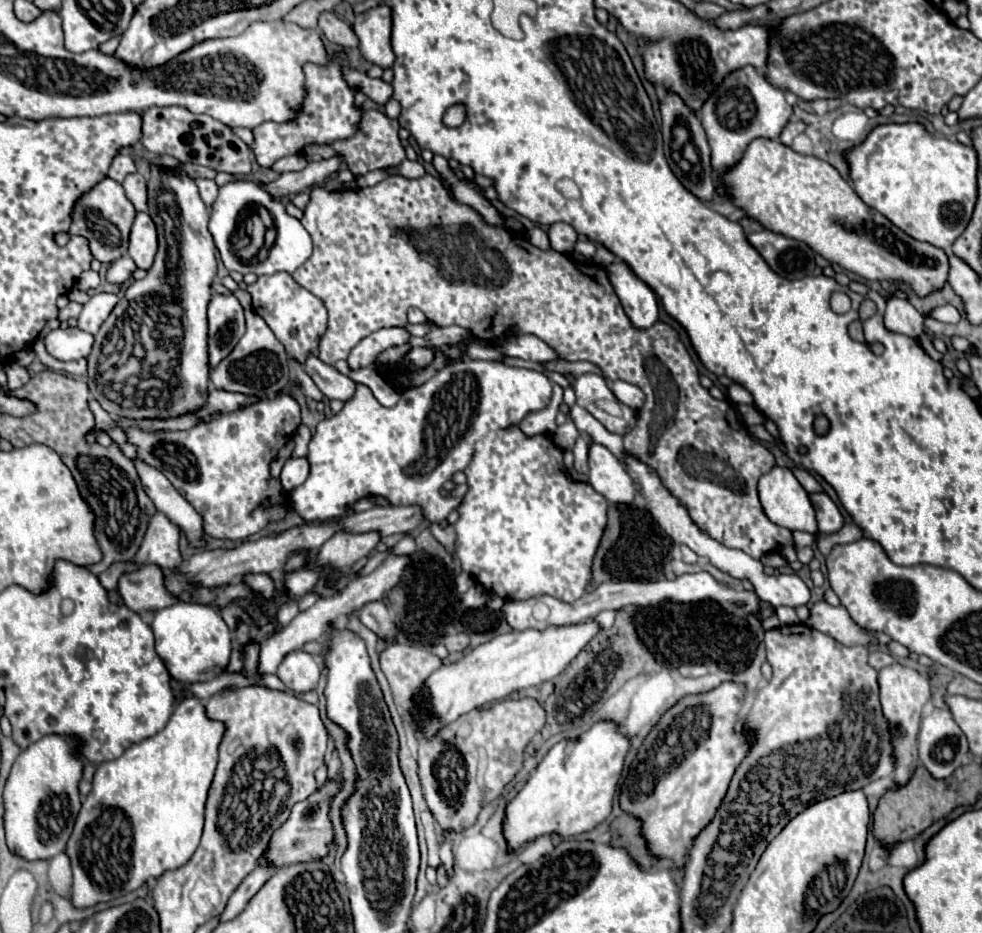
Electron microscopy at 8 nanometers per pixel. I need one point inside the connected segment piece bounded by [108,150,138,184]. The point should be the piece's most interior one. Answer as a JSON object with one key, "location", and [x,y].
{"location":[123,165]}

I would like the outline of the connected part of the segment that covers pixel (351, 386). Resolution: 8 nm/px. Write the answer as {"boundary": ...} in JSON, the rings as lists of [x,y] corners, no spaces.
{"boundary":[[[308,358],[304,370],[316,382],[320,392],[330,400],[336,398],[336,400],[346,402],[356,392],[356,382],[352,382],[348,376],[340,374],[336,368],[326,366],[320,358]]]}

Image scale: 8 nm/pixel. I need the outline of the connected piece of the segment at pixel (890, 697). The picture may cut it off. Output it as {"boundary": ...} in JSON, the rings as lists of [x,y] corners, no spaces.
{"boundary":[[[890,664],[880,670],[878,676],[880,682],[880,702],[882,710],[890,722],[890,728],[894,730],[894,754],[898,758],[898,770],[894,776],[896,786],[904,786],[916,768],[916,738],[918,738],[918,728],[920,728],[920,716],[924,704],[930,700],[930,680],[928,676],[920,674],[916,668],[904,666],[904,664]]]}

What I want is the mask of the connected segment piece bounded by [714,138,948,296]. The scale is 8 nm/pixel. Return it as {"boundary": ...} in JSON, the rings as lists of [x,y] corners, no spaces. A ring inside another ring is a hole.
{"boundary":[[[752,140],[742,158],[718,176],[716,186],[730,194],[730,200],[726,200],[716,192],[718,204],[732,202],[766,230],[806,242],[828,262],[840,264],[866,280],[908,282],[918,296],[926,296],[948,278],[948,258],[940,248],[910,238],[878,210],[866,206],[828,162],[802,156],[780,140]]]}

